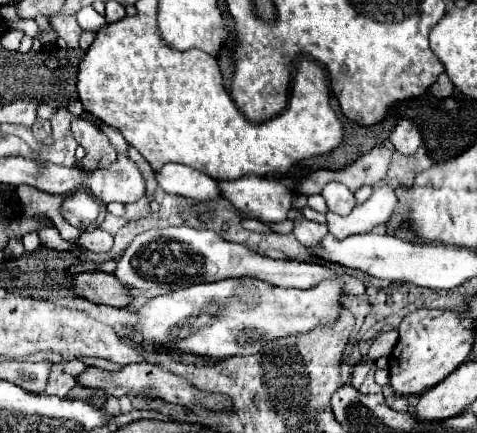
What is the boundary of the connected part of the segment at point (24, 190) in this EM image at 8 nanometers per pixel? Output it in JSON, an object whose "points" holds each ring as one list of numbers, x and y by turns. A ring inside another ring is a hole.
{"points":[[19,185,17,187,19,199,23,203,23,211,27,215,39,215,49,219,61,233,63,239,75,239,81,231,71,227,63,217,61,217,61,195,47,195,35,187,29,185]]}

